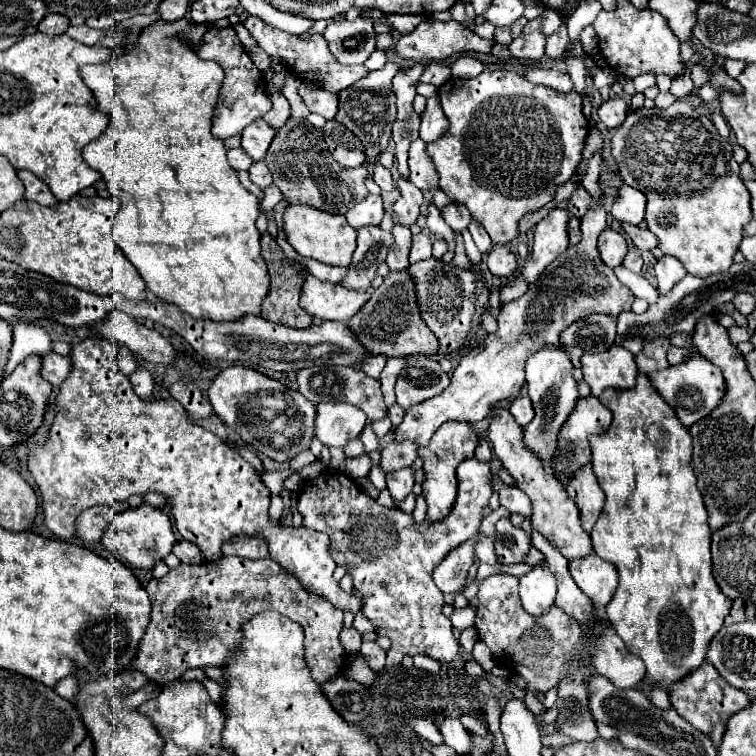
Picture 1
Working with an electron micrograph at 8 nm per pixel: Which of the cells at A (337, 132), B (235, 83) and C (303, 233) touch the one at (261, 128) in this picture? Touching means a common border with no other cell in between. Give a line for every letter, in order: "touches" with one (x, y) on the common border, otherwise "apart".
A: apart
B: touches (252, 122)
C: apart

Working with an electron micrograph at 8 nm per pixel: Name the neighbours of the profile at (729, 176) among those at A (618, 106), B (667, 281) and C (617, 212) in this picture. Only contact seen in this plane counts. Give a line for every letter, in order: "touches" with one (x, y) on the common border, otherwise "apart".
A: touches (622, 122)
B: touches (677, 260)
C: touches (643, 194)

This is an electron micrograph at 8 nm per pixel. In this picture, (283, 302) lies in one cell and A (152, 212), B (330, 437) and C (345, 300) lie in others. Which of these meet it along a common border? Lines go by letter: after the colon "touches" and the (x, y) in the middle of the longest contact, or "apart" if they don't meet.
A: touches (267, 272)
B: apart
C: touches (300, 296)

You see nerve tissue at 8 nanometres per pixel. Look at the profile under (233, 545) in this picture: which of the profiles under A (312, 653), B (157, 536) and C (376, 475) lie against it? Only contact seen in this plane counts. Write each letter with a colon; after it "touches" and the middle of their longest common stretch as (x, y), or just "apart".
A: touches (245, 557)
B: apart
C: apart

